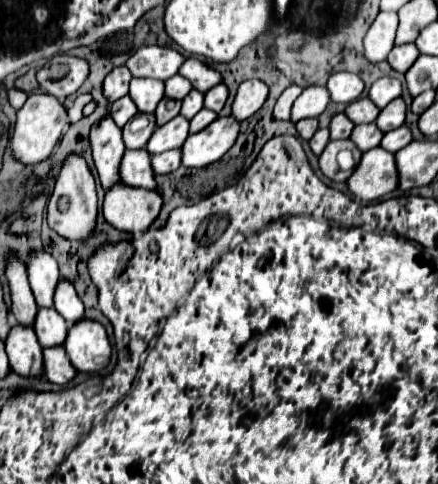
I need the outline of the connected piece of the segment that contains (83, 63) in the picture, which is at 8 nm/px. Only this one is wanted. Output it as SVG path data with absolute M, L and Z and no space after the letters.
M57 54L51 62L37 72L41 88L49 94L65 100L69 94L77 92L89 76L89 62L85 58Z

